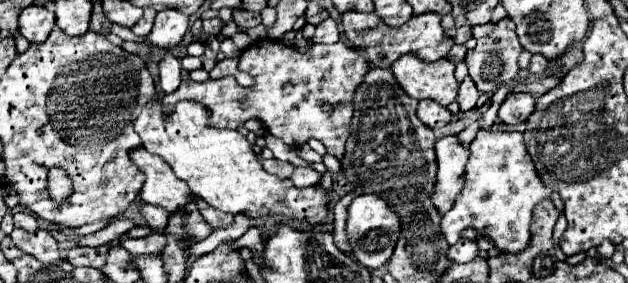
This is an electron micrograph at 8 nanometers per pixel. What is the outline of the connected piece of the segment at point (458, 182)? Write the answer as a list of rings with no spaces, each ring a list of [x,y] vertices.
[[[446,136],[436,142],[438,174],[432,192],[432,204],[440,214],[446,214],[454,206],[454,198],[464,186],[464,166],[470,150],[464,148],[456,136]]]

